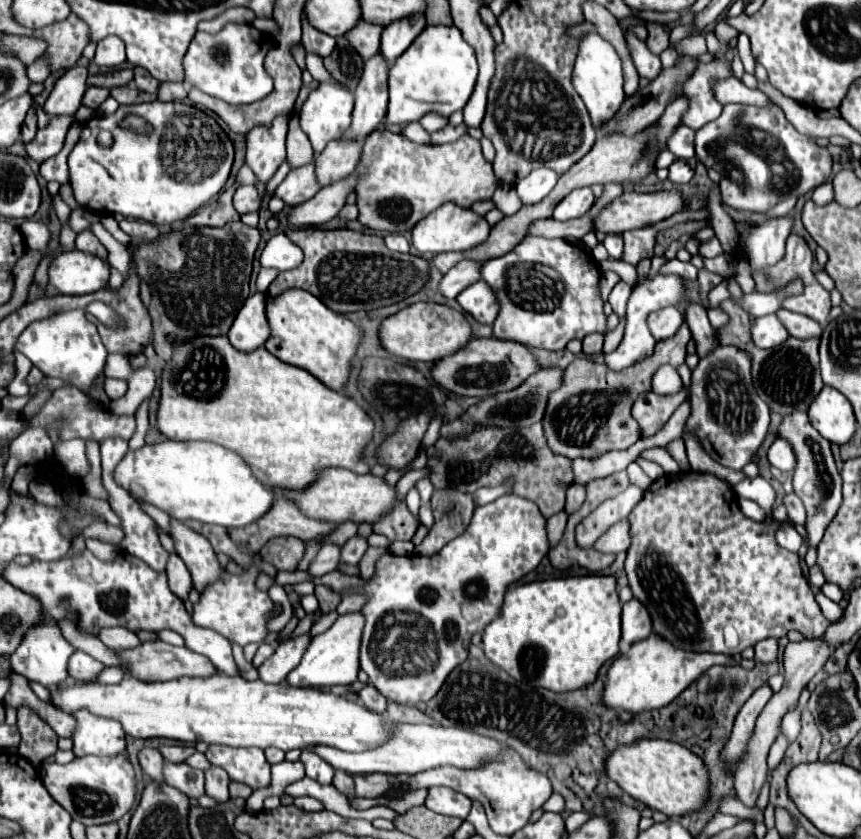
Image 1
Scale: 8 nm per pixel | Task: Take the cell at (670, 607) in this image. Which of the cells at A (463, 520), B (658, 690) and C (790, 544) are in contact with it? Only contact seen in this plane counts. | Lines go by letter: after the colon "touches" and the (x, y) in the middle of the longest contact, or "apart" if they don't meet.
A: apart
B: touches (690, 651)
C: touches (779, 544)

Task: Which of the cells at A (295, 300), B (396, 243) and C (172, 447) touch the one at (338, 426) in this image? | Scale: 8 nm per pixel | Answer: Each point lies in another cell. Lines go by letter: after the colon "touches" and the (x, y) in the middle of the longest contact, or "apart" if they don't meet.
A: touches (303, 369)
B: apart
C: touches (230, 450)

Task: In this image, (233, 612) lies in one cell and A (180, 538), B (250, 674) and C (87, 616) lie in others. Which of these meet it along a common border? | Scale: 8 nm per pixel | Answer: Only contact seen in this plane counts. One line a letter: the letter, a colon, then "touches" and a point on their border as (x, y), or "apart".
A: touches (212, 581)
B: touches (237, 645)
C: touches (211, 629)

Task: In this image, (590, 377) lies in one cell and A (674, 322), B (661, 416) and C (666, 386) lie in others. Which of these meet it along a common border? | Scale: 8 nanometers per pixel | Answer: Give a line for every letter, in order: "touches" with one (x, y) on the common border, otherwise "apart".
A: touches (671, 337)
B: touches (634, 417)
C: touches (657, 369)

